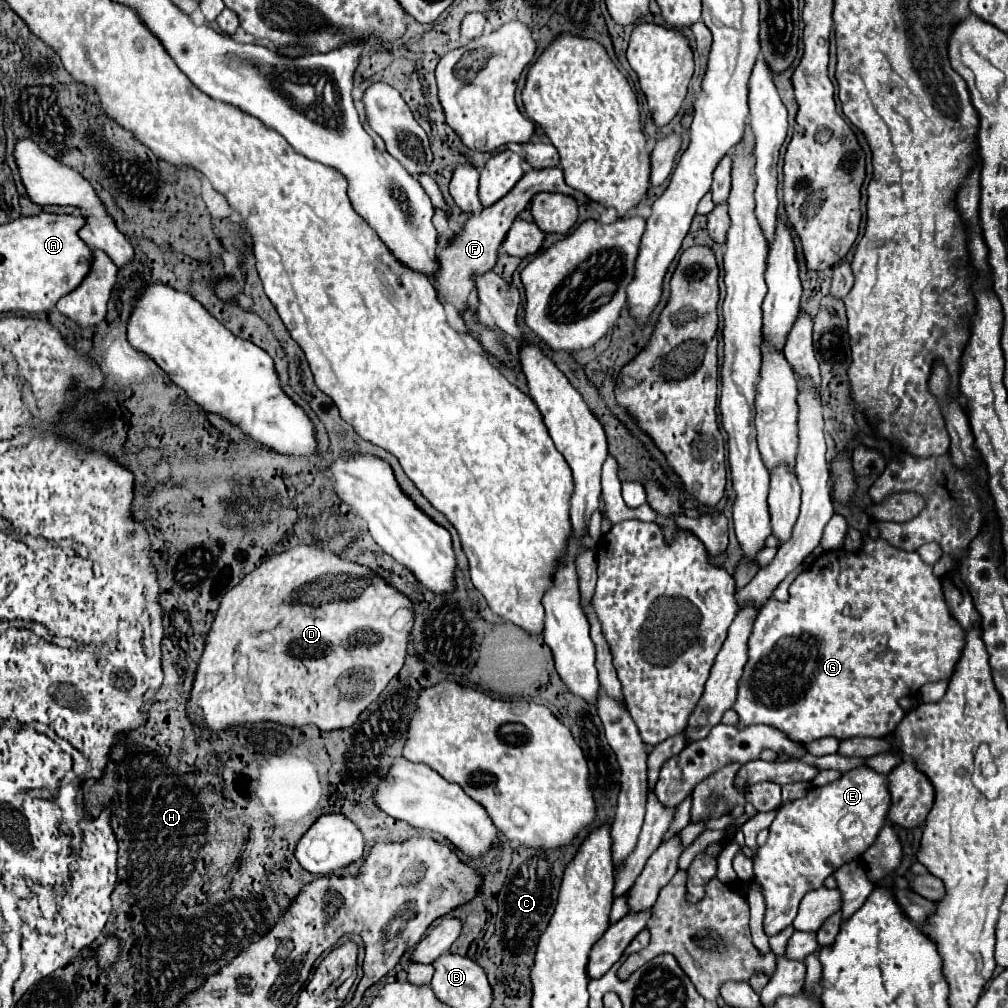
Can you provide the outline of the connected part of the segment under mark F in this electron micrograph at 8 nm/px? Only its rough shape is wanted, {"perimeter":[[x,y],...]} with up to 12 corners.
{"perimeter":[[560,167],[530,169],[438,251],[432,285],[458,313],[478,313],[472,273],[494,267],[512,221],[540,191],[590,199]]}

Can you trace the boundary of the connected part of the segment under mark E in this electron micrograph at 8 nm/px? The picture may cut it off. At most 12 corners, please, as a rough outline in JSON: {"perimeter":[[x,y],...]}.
{"perimeter":[[864,765],[780,807],[754,859],[766,935],[886,825]]}

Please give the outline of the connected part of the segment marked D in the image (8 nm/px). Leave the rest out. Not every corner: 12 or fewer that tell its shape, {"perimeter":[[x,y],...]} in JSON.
{"perimeter":[[314,545],[222,597],[186,711],[352,727],[412,603]]}

